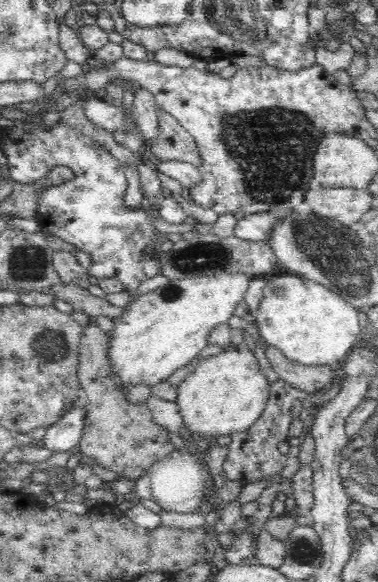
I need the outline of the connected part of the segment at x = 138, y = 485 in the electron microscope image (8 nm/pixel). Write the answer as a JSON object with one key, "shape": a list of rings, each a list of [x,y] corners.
{"shape":[[[175,451],[165,459],[153,463],[151,469],[135,483],[134,491],[126,496],[115,492],[113,498],[124,500],[137,496],[153,500],[167,512],[193,513],[199,511],[201,503],[205,501],[204,483],[207,481],[207,471],[209,471],[209,467],[205,462],[197,460],[187,451]]]}

